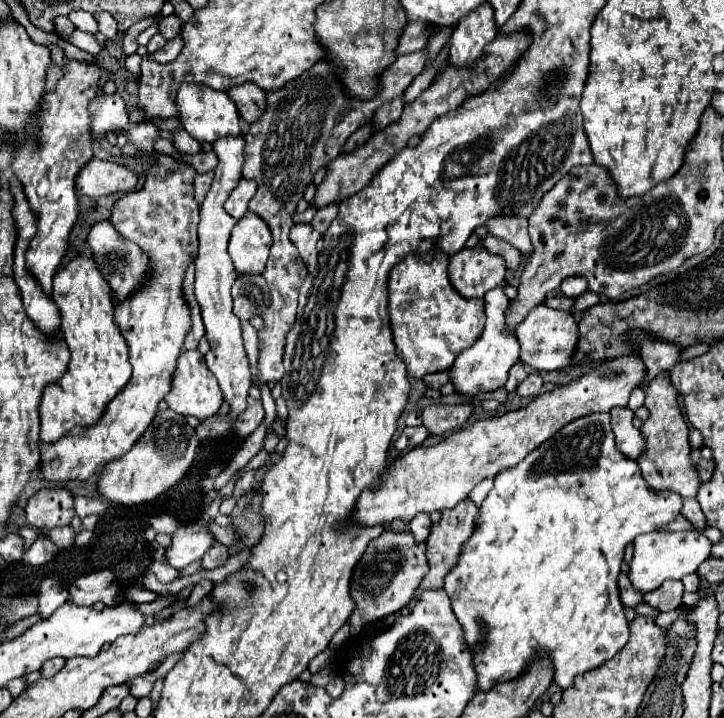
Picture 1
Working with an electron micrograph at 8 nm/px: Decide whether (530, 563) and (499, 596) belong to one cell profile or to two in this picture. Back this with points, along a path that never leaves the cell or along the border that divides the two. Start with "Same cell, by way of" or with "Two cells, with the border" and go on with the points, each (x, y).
Same cell, by way of (517, 578)

